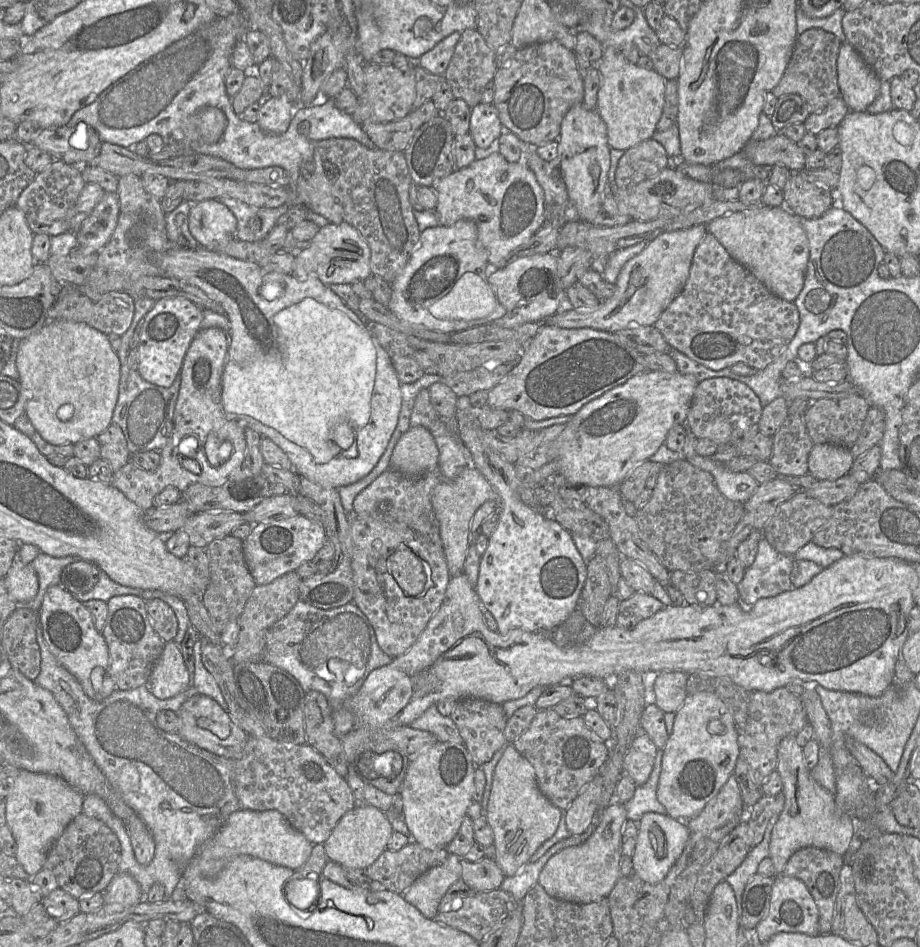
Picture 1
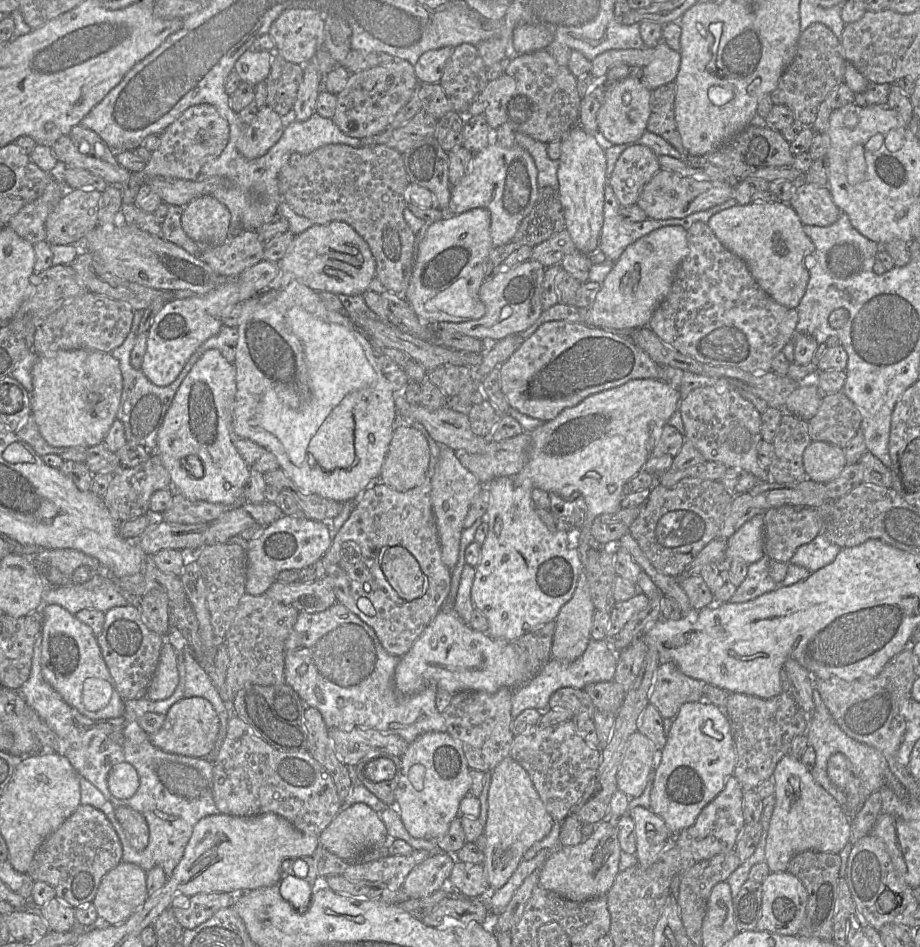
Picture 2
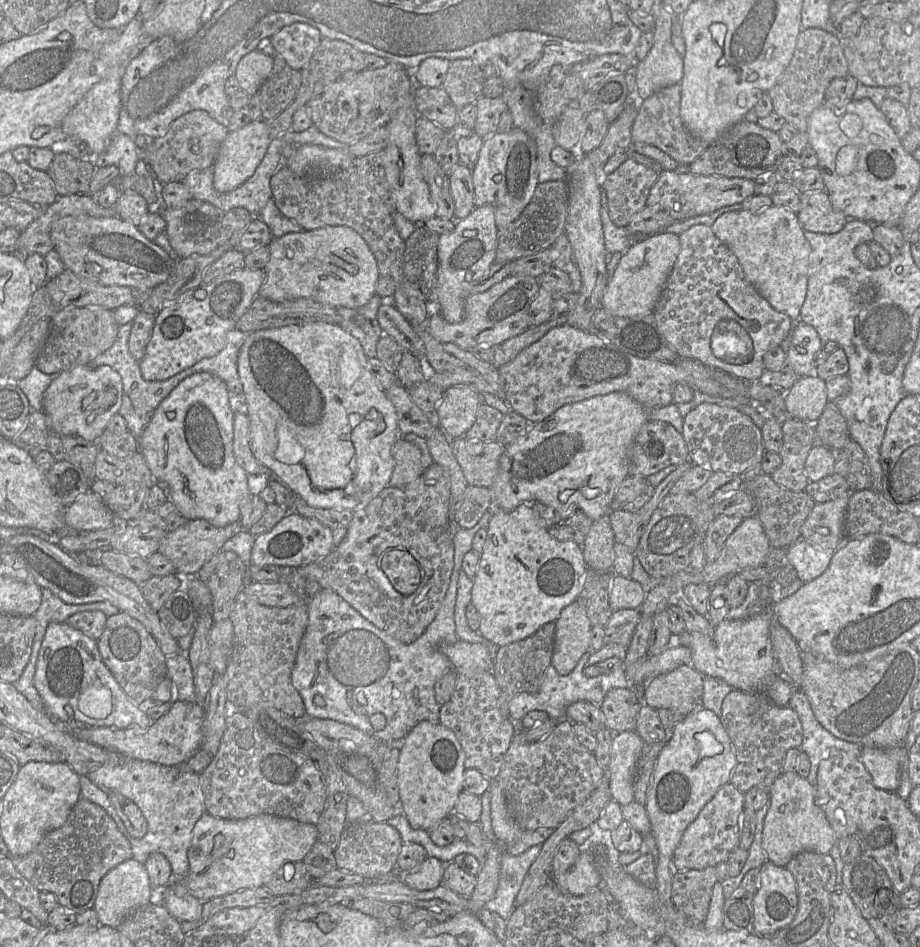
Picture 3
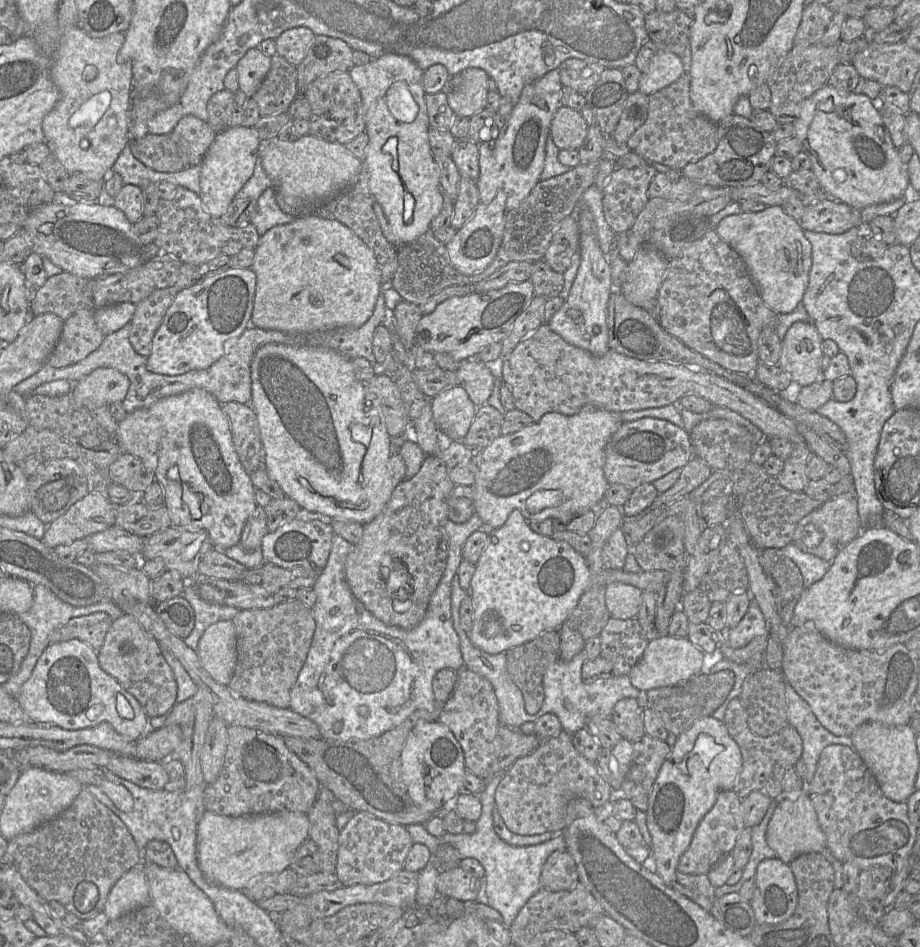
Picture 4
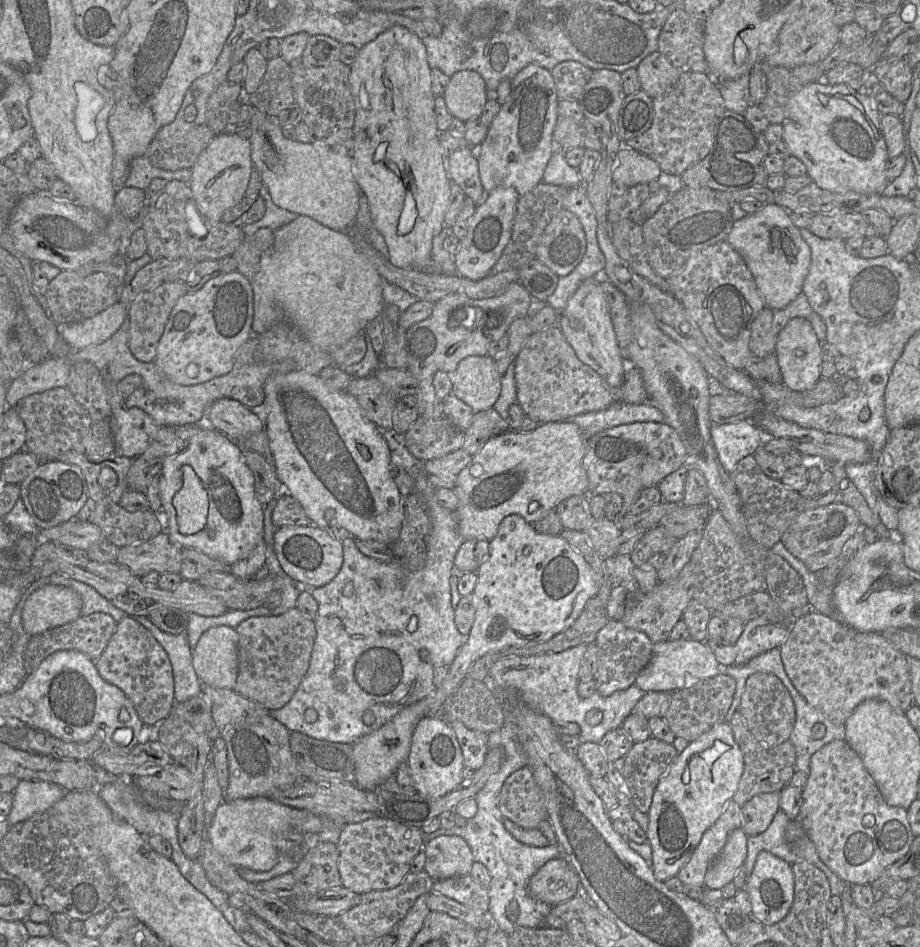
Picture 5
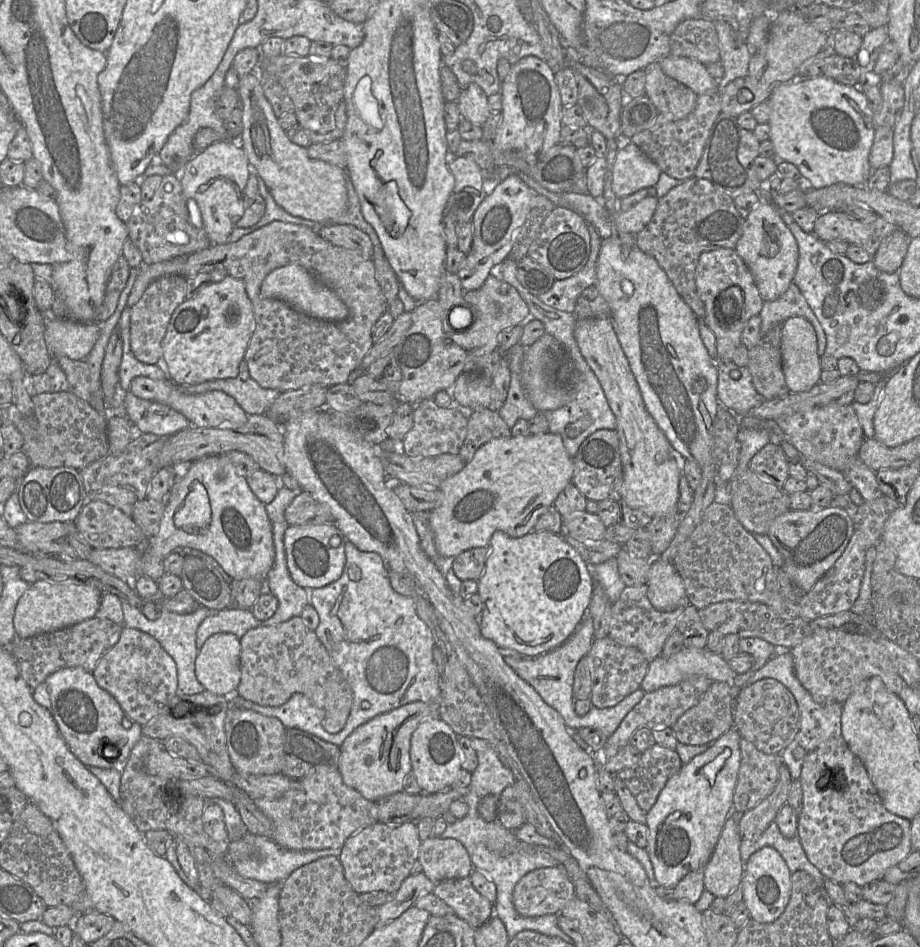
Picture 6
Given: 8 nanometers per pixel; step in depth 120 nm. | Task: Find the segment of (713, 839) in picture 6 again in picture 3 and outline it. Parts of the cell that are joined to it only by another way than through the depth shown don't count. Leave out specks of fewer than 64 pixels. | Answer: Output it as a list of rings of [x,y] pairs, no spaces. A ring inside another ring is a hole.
[[[703,707],[674,727],[673,737],[661,750],[645,804],[658,848],[656,890],[661,909],[675,909],[672,902],[672,881],[677,873],[674,852],[685,830],[717,791],[730,782],[736,764],[736,753],[721,718]]]

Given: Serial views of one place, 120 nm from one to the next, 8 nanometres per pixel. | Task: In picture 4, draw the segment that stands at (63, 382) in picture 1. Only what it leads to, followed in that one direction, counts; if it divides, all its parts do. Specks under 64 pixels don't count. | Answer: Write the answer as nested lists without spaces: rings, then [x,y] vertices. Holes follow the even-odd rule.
[[[97,368],[73,383],[70,392],[76,406],[88,411],[125,399],[129,378],[114,368]]]

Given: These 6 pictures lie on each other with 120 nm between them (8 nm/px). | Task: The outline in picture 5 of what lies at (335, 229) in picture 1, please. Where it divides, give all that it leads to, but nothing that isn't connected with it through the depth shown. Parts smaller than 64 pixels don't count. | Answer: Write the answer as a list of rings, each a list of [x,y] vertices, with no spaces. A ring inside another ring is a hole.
[[[303,215],[274,231],[273,244],[262,255],[259,269],[250,282],[253,288],[252,334],[265,333],[284,314],[306,340],[326,353],[332,353],[358,332],[366,332],[368,323],[379,316],[384,307],[383,278],[357,251],[350,235]]]

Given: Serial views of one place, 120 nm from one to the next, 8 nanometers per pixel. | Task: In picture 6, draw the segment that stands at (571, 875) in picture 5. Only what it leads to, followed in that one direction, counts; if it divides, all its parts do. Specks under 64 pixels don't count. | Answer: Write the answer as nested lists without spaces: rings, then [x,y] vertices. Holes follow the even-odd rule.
[[[560,866],[539,868],[524,875],[515,885],[512,901],[523,917],[560,914],[575,897],[575,887]]]

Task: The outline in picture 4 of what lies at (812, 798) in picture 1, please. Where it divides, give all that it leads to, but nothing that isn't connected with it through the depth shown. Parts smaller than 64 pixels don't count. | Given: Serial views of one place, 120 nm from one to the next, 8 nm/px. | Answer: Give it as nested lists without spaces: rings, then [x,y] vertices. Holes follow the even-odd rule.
[[[806,791],[799,796],[786,796],[774,800],[778,803],[767,826],[766,841],[775,851],[778,859],[790,864],[800,855],[820,853],[827,848],[826,836],[819,825],[817,813]]]

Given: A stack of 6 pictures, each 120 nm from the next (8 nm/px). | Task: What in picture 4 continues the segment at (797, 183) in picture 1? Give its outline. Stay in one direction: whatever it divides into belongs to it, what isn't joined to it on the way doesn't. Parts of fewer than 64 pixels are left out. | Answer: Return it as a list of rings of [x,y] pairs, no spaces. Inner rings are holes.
[[[828,198],[806,207],[799,225],[803,231],[836,235],[863,223],[860,210]]]

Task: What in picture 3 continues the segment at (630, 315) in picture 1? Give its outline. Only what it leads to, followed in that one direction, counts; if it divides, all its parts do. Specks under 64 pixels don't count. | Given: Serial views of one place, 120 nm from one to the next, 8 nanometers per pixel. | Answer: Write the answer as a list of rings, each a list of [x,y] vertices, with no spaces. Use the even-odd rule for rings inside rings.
[[[658,232],[637,241],[622,255],[607,283],[601,307],[613,315],[628,318],[653,314],[679,252],[679,236],[672,233]]]

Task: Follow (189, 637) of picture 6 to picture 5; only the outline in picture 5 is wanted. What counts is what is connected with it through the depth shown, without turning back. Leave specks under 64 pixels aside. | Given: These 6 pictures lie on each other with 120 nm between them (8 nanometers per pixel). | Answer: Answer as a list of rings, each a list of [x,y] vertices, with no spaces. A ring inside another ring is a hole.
[[[147,616],[133,617],[153,635],[168,655],[174,678],[174,703],[185,702],[200,695],[202,682],[193,667],[192,650],[186,633],[166,633]]]

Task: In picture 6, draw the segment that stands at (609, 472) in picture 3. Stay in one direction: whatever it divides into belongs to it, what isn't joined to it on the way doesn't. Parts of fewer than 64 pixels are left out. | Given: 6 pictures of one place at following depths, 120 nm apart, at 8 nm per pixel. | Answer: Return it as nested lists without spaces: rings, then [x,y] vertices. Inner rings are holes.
[[[548,431],[496,438],[483,444],[460,472],[439,486],[442,501],[429,513],[439,555],[455,558],[466,550],[487,546],[497,530],[513,538],[530,533],[538,518],[572,482],[573,473],[573,458],[559,434]]]

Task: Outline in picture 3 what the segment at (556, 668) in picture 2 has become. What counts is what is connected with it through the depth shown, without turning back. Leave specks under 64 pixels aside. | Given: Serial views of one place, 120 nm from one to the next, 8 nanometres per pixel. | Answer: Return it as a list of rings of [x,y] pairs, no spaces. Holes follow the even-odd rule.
[[[588,650],[579,660],[573,671],[567,675],[560,675],[555,667],[550,664],[542,680],[540,689],[537,693],[522,692],[517,694],[509,703],[509,716],[513,721],[521,721],[523,717],[534,710],[545,711],[549,717],[562,721],[567,718],[566,710],[569,705],[578,701],[590,702],[599,708],[606,694],[613,688],[630,688],[631,686],[623,663],[617,662],[613,665],[610,672],[600,674],[596,677],[588,677],[584,670],[593,650]]]

